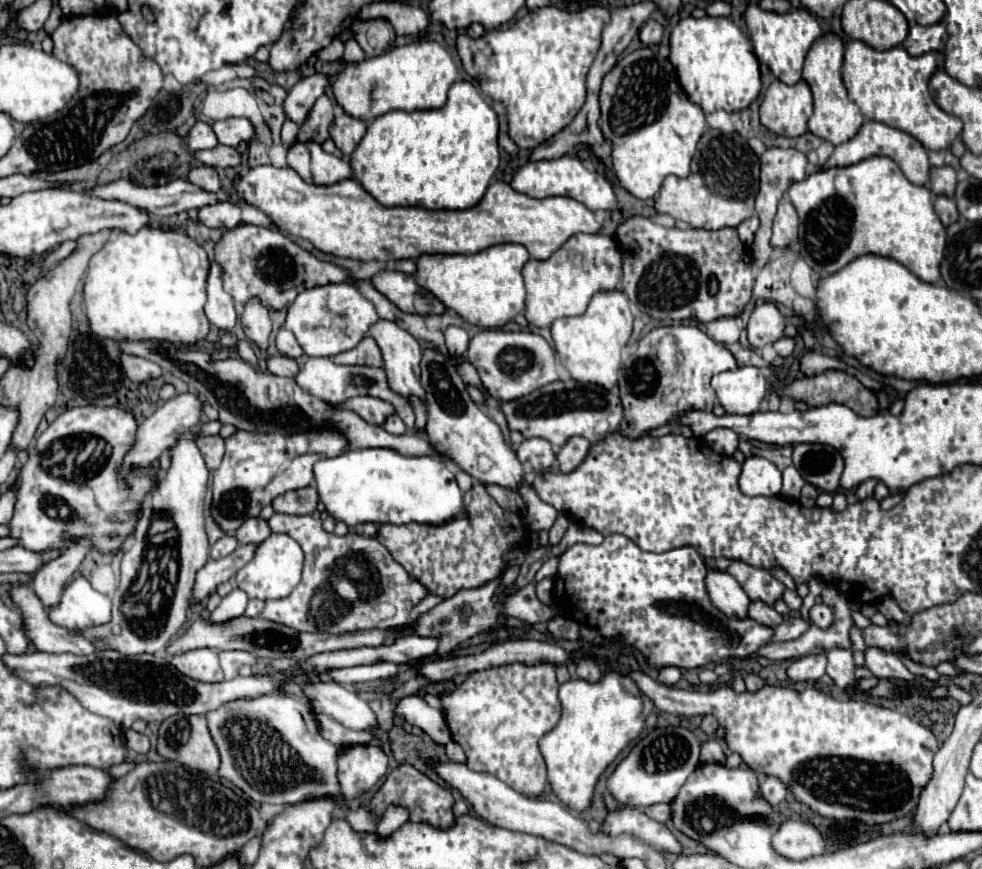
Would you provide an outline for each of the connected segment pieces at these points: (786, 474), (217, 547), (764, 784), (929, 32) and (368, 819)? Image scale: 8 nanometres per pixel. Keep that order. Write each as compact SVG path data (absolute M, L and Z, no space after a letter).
M794 465L786 467L782 471L782 491L780 491L780 497L788 499L788 501L796 501L800 497L802 485L804 485L804 479L800 477L798 469Z
M224 535L222 539L218 539L218 541L212 545L210 557L212 557L212 559L222 559L222 557L226 557L228 553L232 553L236 547L238 547L238 541L236 541L232 535Z
M764 777L760 781L760 795L762 799L766 799L770 805L778 805L786 799L788 789L784 787L784 783L780 783L780 779L772 779L772 777Z
M936 23L930 27L922 27L915 24L910 27L908 37L904 39L902 47L910 53L910 55L922 55L928 51L942 51L946 45L946 25L944 23Z
M360 807L356 811L348 811L346 821L358 833L374 833L376 831L376 819L370 815L370 811L366 807Z

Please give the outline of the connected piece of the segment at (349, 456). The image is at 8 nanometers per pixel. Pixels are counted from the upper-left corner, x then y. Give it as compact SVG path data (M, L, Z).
M356 449L346 451L332 459L322 459L314 465L314 477L318 485L320 501L334 521L346 523L348 527L356 527L360 523L424 523L424 525L444 525L452 519L460 519L466 515L464 493L460 491L454 473L446 467L440 457L404 457L396 451L388 449Z

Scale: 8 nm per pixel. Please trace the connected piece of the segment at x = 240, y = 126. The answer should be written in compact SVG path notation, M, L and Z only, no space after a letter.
M230 117L230 119L216 121L212 125L212 129L214 129L218 141L222 145L230 145L230 147L238 147L238 143L252 141L252 137L254 137L254 127L244 117Z

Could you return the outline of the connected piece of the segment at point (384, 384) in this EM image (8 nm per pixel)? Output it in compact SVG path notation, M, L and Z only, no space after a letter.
M310 357L306 361L306 365L300 369L300 373L296 375L296 383L298 383L298 387L302 391L306 391L306 393L310 393L310 395L314 395L318 399L324 399L324 401L328 401L332 405L338 405L344 399L350 399L350 397L356 397L356 395L370 395L370 397L378 397L382 401L388 401L396 409L396 413L400 415L400 419L404 421L404 425L414 431L414 413L412 413L412 407L404 401L402 395L398 395L398 393L394 393L390 389L386 373L380 367L336 365L328 357Z

